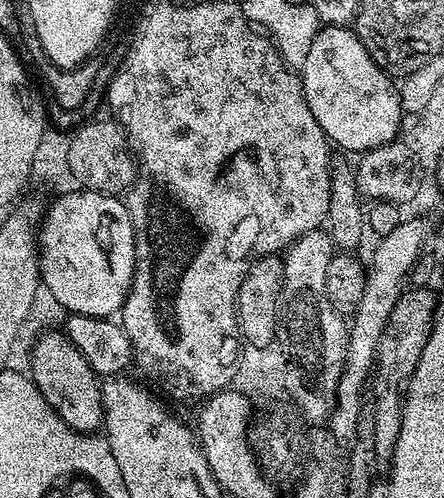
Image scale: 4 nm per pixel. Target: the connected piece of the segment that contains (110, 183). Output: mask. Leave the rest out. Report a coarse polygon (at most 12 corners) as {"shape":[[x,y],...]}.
{"shape":[[116,121],[76,129],[69,168],[82,189],[119,196],[137,165]]}

